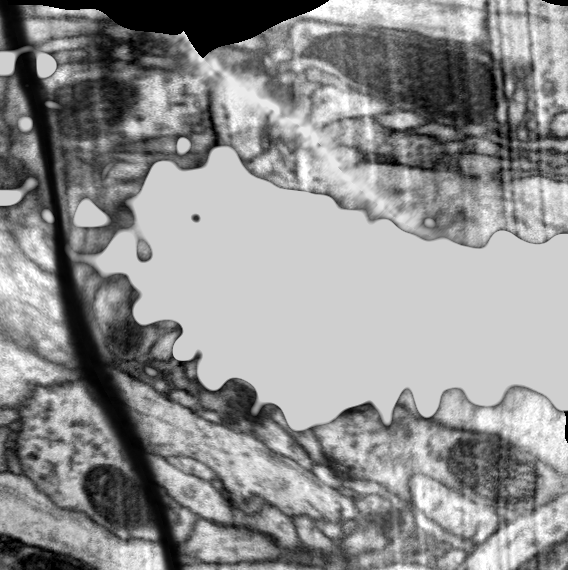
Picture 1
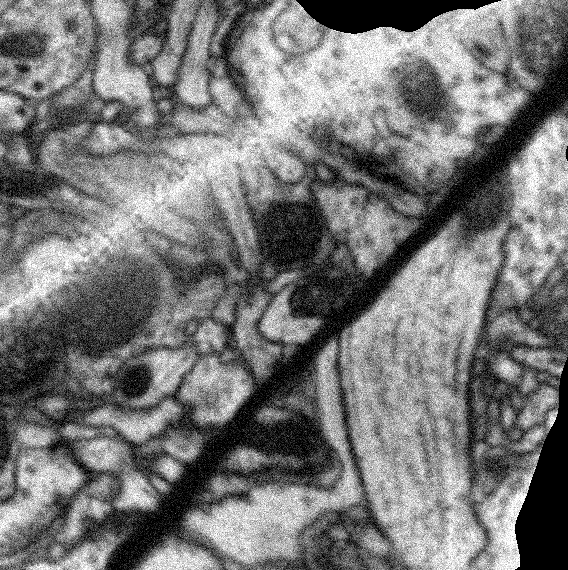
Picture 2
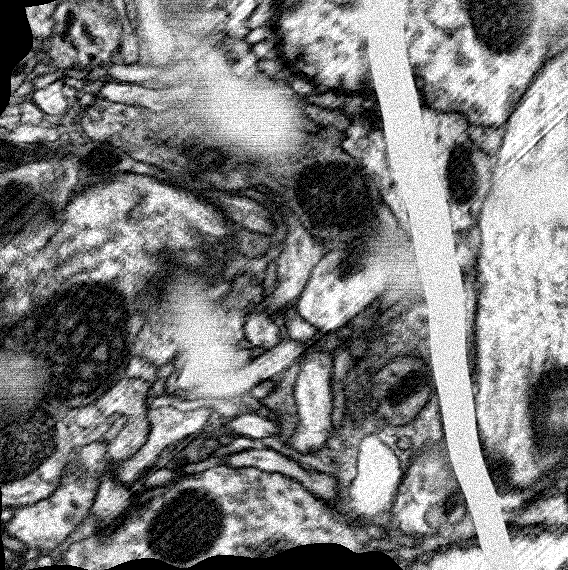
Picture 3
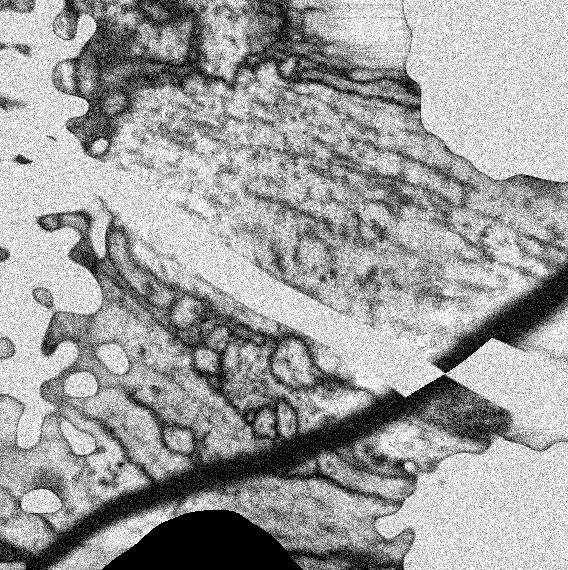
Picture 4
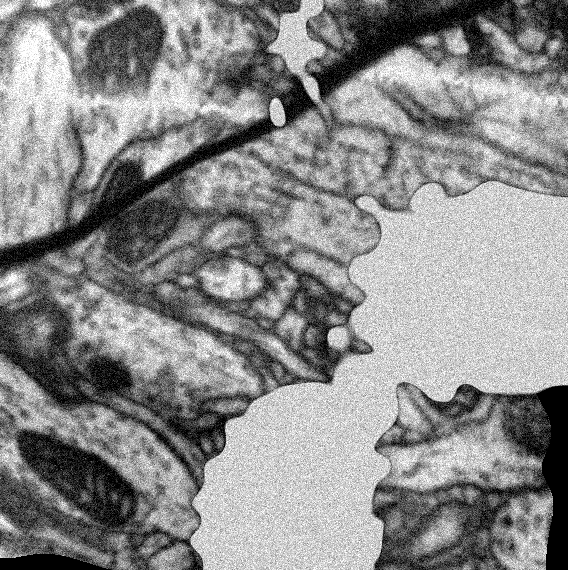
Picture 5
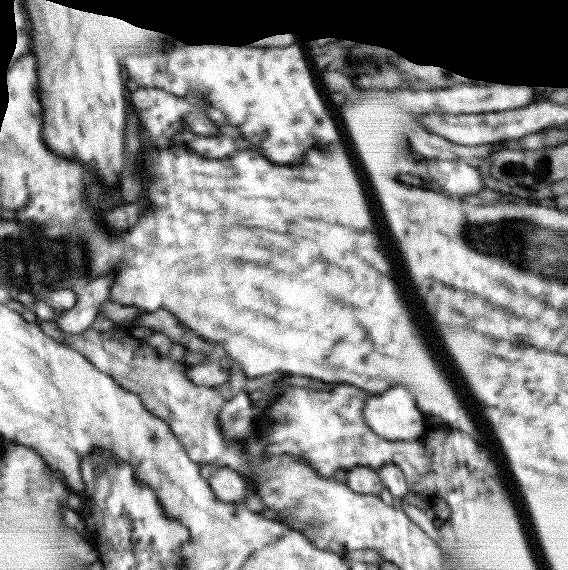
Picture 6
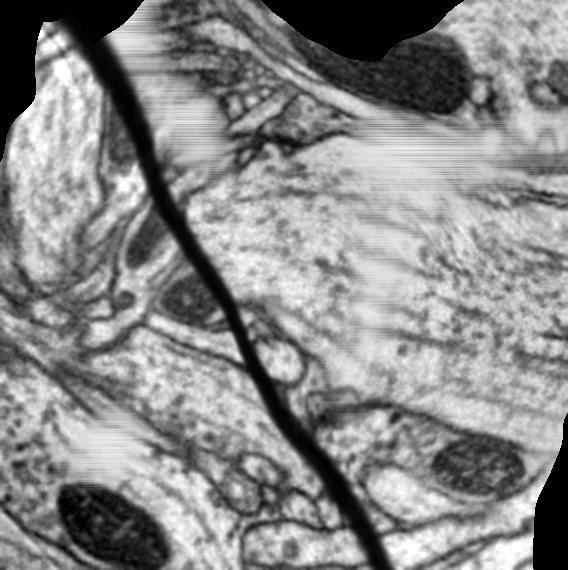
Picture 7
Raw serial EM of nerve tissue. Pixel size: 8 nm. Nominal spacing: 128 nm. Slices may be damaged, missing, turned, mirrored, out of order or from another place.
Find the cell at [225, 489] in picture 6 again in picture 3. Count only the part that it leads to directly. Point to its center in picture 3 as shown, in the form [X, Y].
[254, 427]

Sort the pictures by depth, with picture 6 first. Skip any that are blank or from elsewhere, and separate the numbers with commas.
6, 4, 1, 7, 5, 3, 2

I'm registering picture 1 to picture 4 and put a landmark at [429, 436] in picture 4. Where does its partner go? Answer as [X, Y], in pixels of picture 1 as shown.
[480, 508]

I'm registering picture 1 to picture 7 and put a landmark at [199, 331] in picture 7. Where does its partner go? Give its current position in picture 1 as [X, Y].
[138, 365]

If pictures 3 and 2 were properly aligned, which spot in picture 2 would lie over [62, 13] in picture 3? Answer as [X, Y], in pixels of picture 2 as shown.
[9, 32]

